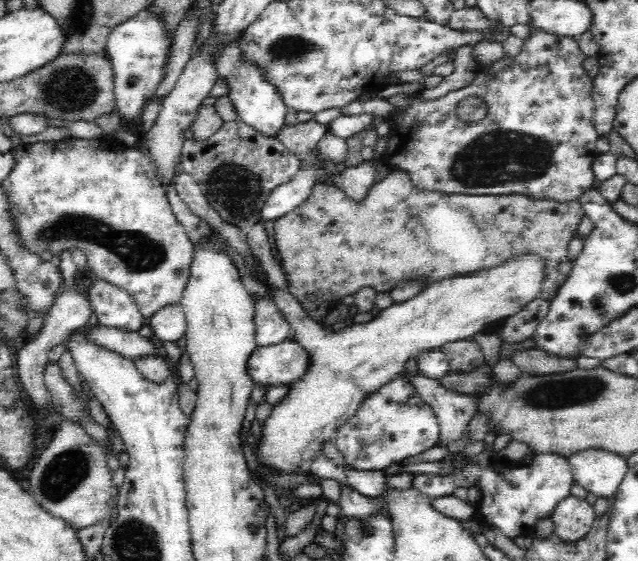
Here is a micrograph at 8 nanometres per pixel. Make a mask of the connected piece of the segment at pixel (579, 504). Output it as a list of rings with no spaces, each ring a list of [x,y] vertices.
[[[570,495],[557,503],[550,518],[554,523],[554,534],[561,541],[576,543],[588,535],[596,517],[592,505]]]

